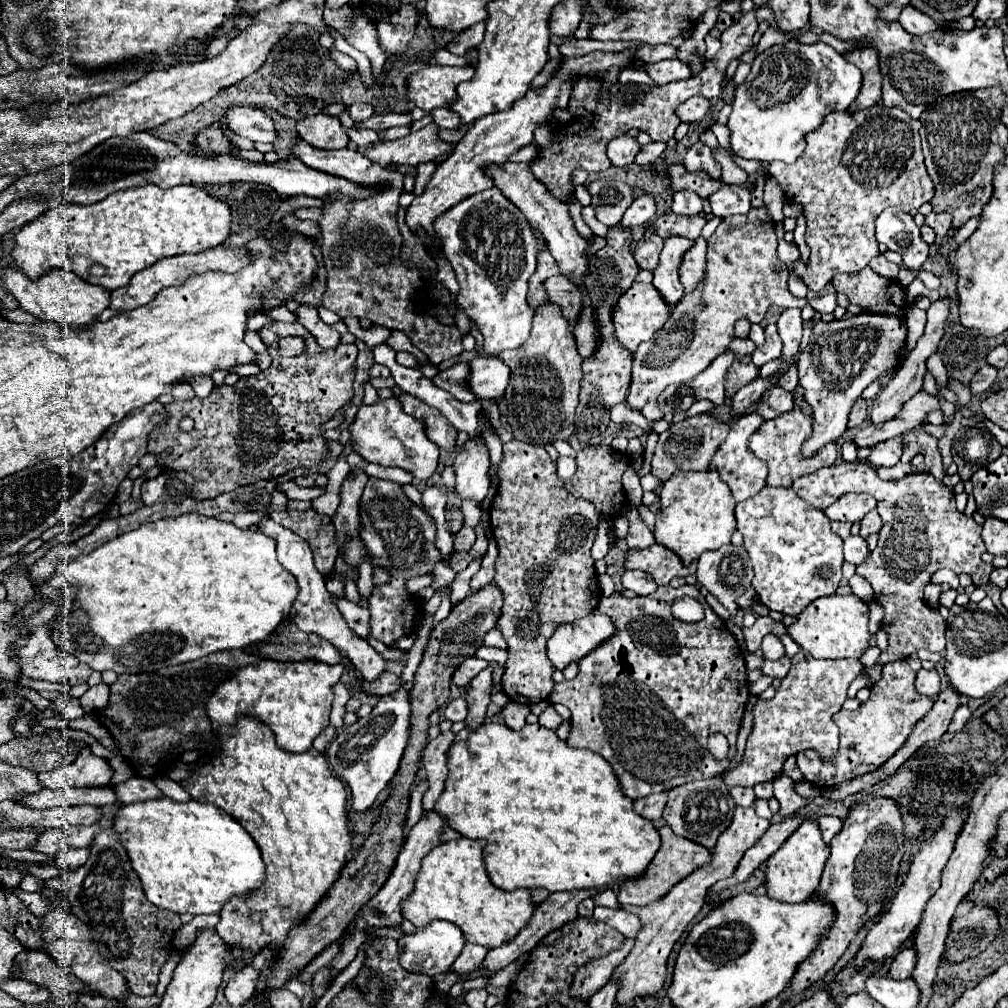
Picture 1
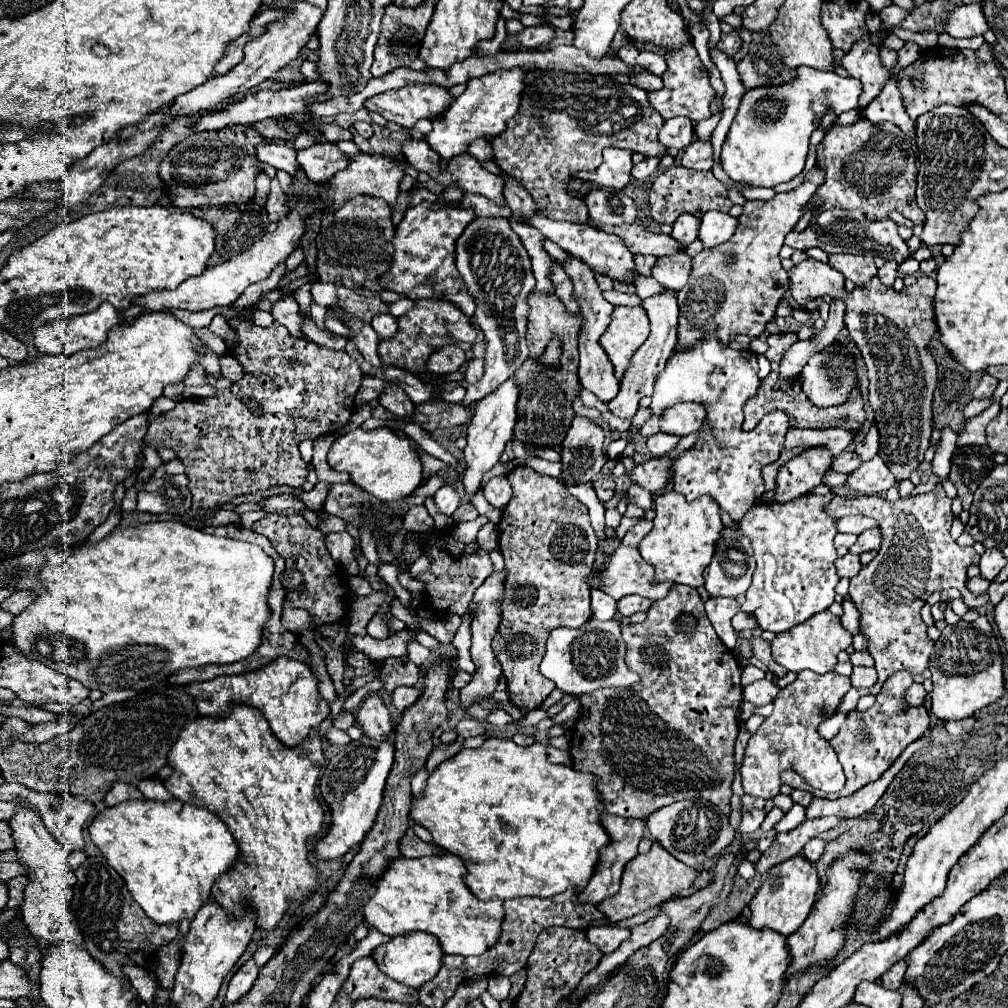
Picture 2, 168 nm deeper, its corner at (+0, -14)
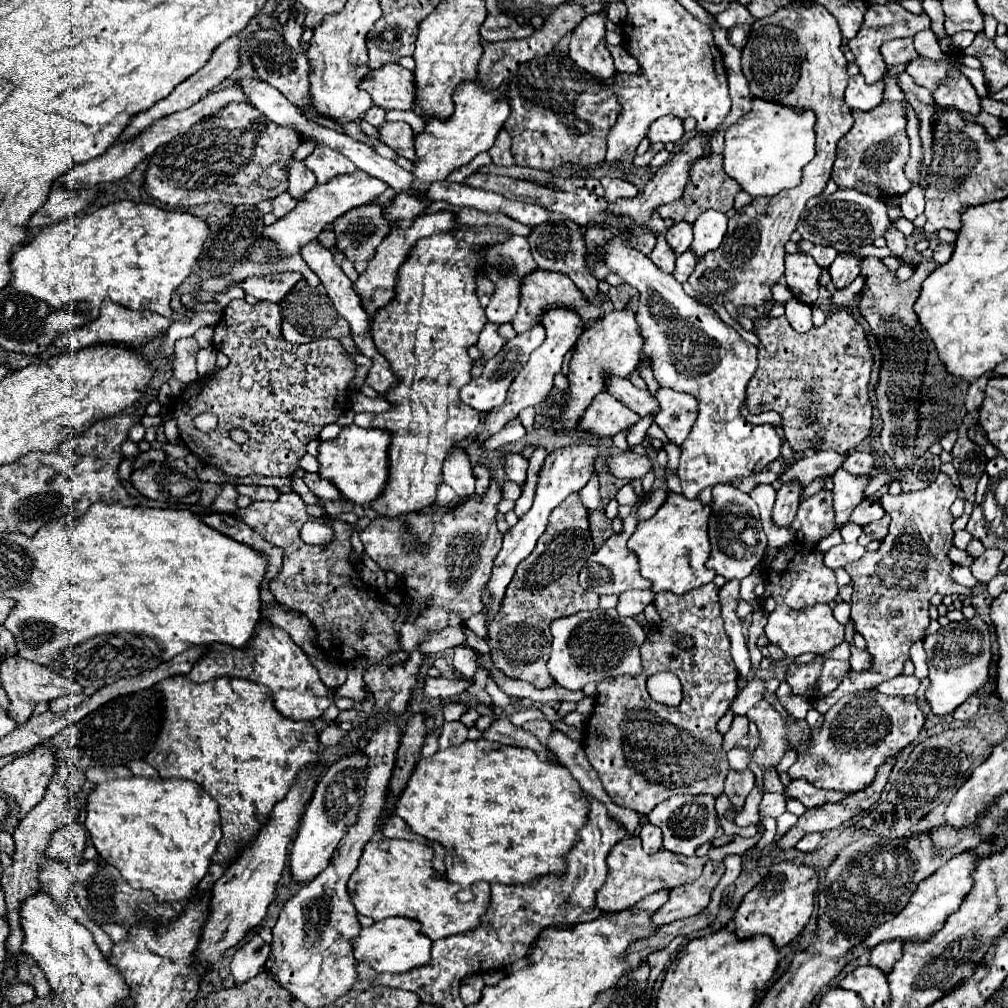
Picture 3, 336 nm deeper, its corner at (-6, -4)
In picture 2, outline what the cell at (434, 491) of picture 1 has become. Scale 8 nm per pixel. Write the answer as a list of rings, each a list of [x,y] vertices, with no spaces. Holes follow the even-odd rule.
[[[442,485],[438,491],[436,491],[436,495],[434,495],[434,501],[436,501],[436,505],[438,505],[438,509],[444,513],[444,515],[452,515],[458,507],[460,507],[460,495],[454,491],[454,487],[452,485]]]

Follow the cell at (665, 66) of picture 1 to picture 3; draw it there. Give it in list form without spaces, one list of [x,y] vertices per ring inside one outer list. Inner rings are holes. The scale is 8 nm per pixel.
[[[610,45],[610,53],[614,57],[614,67],[618,73],[638,73],[640,71],[638,61],[634,61],[634,57],[630,57],[630,53],[626,53],[624,47]]]

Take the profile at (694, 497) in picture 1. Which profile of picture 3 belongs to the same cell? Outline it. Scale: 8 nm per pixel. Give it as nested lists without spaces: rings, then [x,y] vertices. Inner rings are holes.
[[[668,493],[662,507],[650,521],[640,521],[634,535],[628,539],[628,547],[638,555],[642,577],[654,583],[652,591],[672,591],[682,595],[690,589],[710,583],[716,573],[706,567],[710,555],[708,519],[712,505],[702,505],[700,499],[686,499],[678,493]]]

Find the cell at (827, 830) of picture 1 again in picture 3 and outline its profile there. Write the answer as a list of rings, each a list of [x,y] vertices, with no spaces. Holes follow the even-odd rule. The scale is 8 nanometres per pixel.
[[[808,833],[806,837],[802,837],[802,839],[798,841],[796,849],[798,849],[798,851],[802,851],[802,853],[810,853],[810,851],[814,851],[814,849],[818,847],[820,839],[822,839],[822,835],[820,835],[820,833]]]

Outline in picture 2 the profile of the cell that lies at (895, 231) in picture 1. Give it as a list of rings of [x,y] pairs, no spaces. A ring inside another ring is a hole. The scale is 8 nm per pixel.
[[[828,209],[822,211],[816,217],[816,225],[808,225],[804,231],[792,231],[786,235],[786,245],[792,249],[810,249],[810,247],[820,247],[826,253],[850,253],[850,255],[872,255],[872,257],[882,257],[886,261],[896,261],[902,263],[910,257],[910,251],[906,243],[900,239],[896,231],[896,223],[890,219],[882,221],[870,221],[862,209]]]

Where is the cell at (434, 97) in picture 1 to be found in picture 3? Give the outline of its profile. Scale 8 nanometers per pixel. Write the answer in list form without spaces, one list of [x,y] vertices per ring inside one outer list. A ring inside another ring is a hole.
[[[396,63],[374,69],[370,75],[366,75],[360,89],[370,93],[372,103],[382,109],[412,111],[416,107],[414,73]]]

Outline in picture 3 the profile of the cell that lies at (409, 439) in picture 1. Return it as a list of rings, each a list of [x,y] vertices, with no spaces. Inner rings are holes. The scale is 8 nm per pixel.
[[[348,425],[340,431],[334,441],[320,443],[318,461],[320,461],[320,475],[330,479],[344,499],[364,505],[382,495],[386,487],[386,475],[390,473],[390,461],[386,461],[386,449],[390,447],[390,433],[384,429],[362,429],[358,425]]]

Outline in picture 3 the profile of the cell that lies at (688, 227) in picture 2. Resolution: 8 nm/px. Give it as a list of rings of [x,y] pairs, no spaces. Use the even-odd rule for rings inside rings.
[[[688,221],[674,223],[674,227],[670,227],[666,231],[666,241],[676,251],[676,255],[684,253],[690,247],[690,241],[692,241],[692,225]]]

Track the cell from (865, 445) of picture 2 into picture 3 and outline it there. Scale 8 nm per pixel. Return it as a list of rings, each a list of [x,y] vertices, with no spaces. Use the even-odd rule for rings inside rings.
[[[852,449],[848,453],[848,459],[844,461],[842,465],[848,473],[852,475],[866,475],[872,471],[874,467],[874,455],[870,451],[858,451],[858,449]]]

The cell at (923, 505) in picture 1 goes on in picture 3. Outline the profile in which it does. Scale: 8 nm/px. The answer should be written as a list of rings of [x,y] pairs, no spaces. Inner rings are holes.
[[[938,473],[936,481],[922,491],[900,493],[896,497],[886,493],[880,497],[880,505],[892,517],[888,535],[882,539],[878,551],[864,553],[862,559],[844,567],[854,585],[850,619],[858,625],[856,629],[860,629],[860,635],[868,643],[866,649],[874,659],[874,669],[864,673],[850,671],[832,693],[812,703],[820,713],[826,713],[844,695],[876,689],[882,681],[894,679],[902,673],[904,663],[910,659],[910,647],[926,637],[930,623],[928,605],[932,595],[972,595],[972,589],[954,583],[950,577],[954,569],[954,563],[948,557],[948,551],[954,547],[954,517],[950,513],[954,499],[956,487],[946,473]]]

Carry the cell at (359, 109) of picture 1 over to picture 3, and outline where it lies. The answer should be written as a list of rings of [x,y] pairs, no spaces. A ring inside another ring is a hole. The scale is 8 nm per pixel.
[[[370,107],[368,111],[366,111],[366,115],[364,115],[364,119],[368,121],[368,123],[372,123],[374,127],[382,127],[384,125],[384,109],[382,107]]]

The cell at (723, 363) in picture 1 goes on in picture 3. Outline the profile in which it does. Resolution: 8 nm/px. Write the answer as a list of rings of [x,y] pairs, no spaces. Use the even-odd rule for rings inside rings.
[[[660,389],[656,399],[660,403],[660,411],[654,417],[654,423],[670,441],[682,445],[694,425],[694,417],[698,417],[696,397],[690,397],[688,393],[676,393],[672,389]]]

